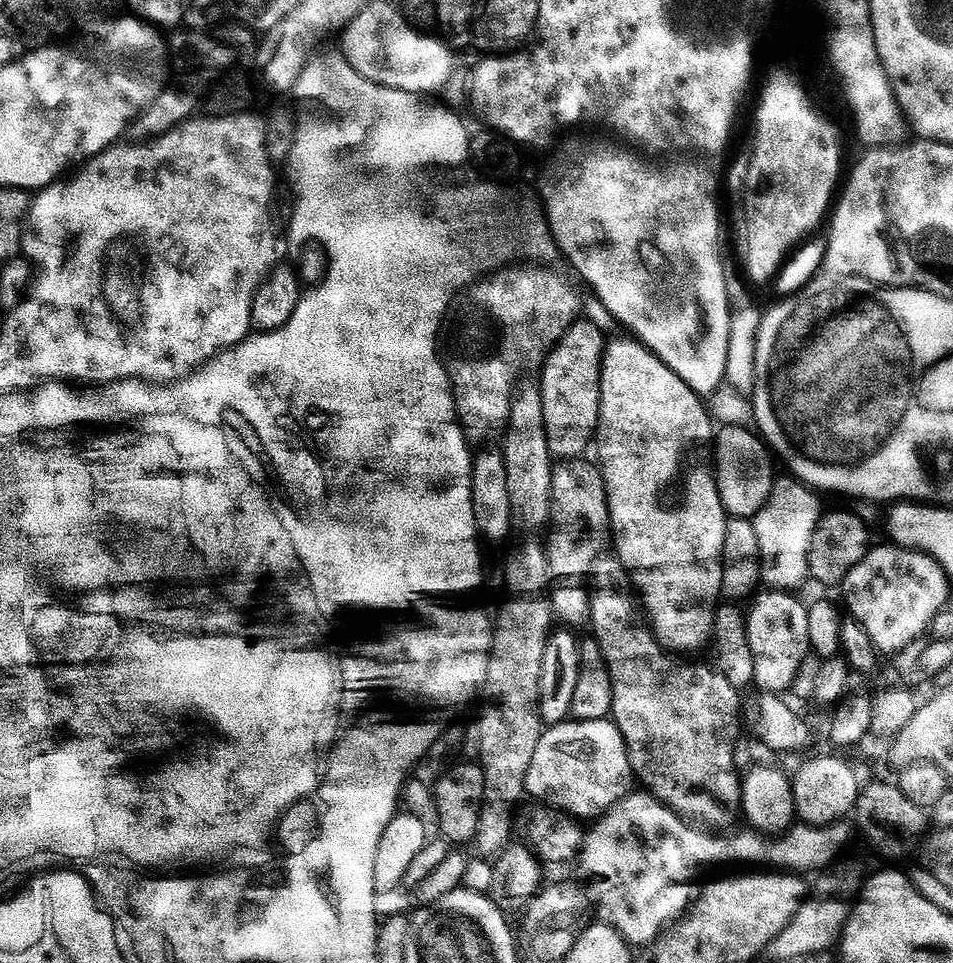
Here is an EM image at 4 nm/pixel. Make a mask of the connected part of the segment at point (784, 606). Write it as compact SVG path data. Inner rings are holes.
M764 590L751 601L752 609L747 609L750 654L754 654L754 684L757 689L761 688L761 693L791 693L802 664L810 654L808 604L796 596L789 591Z

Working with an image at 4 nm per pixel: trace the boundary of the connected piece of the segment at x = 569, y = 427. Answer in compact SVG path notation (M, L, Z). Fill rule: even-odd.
M568 340L559 344L564 350L553 351L541 369L543 418L548 436L549 453L560 460L577 459L584 454L586 444L595 437L600 423L601 378L572 378L568 362Z

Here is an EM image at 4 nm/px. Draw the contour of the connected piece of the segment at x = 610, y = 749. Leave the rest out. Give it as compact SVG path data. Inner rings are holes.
M608 719L601 724L585 724L583 726L564 726L559 730L549 731L547 735L543 737L538 746L538 755L540 755L540 780L538 782L532 782L530 786L524 786L525 797L529 801L533 800L536 806L541 809L547 810L549 813L561 812L564 818L572 818L568 816L592 816L597 814L603 814L608 809L615 807L620 800L623 800L625 796L629 795L633 791L634 785L634 771L632 768L632 754L629 751L628 743L624 740L624 735L620 732L620 728L611 719ZM584 738L594 738L594 744L600 746L604 744L606 748L602 752L596 752L594 758L598 756L608 756L608 768L606 766L582 766L582 762L578 760L568 760L568 754L566 750L560 750L558 754L558 748L560 748L560 740L562 740L562 748L566 748L566 744L570 742L580 742Z

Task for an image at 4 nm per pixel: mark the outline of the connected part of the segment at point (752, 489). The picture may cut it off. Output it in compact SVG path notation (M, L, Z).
M724 426L715 433L714 456L715 452L716 489L722 498L724 511L732 518L755 518L764 508L764 503L771 498L774 487L774 479L772 480L773 457L763 439L748 426L743 428Z

